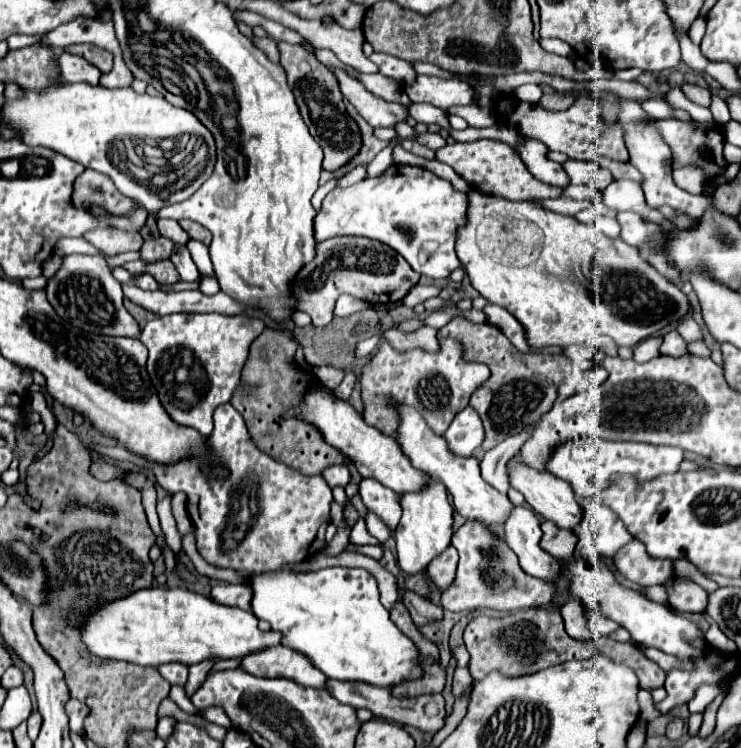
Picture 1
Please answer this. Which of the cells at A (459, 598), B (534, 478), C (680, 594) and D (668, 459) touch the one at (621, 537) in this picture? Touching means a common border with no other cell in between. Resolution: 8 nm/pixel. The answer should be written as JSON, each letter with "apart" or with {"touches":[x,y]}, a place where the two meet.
{"A":"apart","B":{"touches":[583,512]},"C":"apart","D":{"touches":[587,496]}}

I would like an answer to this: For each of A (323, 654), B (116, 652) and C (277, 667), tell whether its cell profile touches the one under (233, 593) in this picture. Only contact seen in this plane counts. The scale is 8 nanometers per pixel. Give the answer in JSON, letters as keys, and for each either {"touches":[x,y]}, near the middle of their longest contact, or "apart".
{"A":{"touches":[252,594]},"B":{"touches":[228,605]},"C":"apart"}

